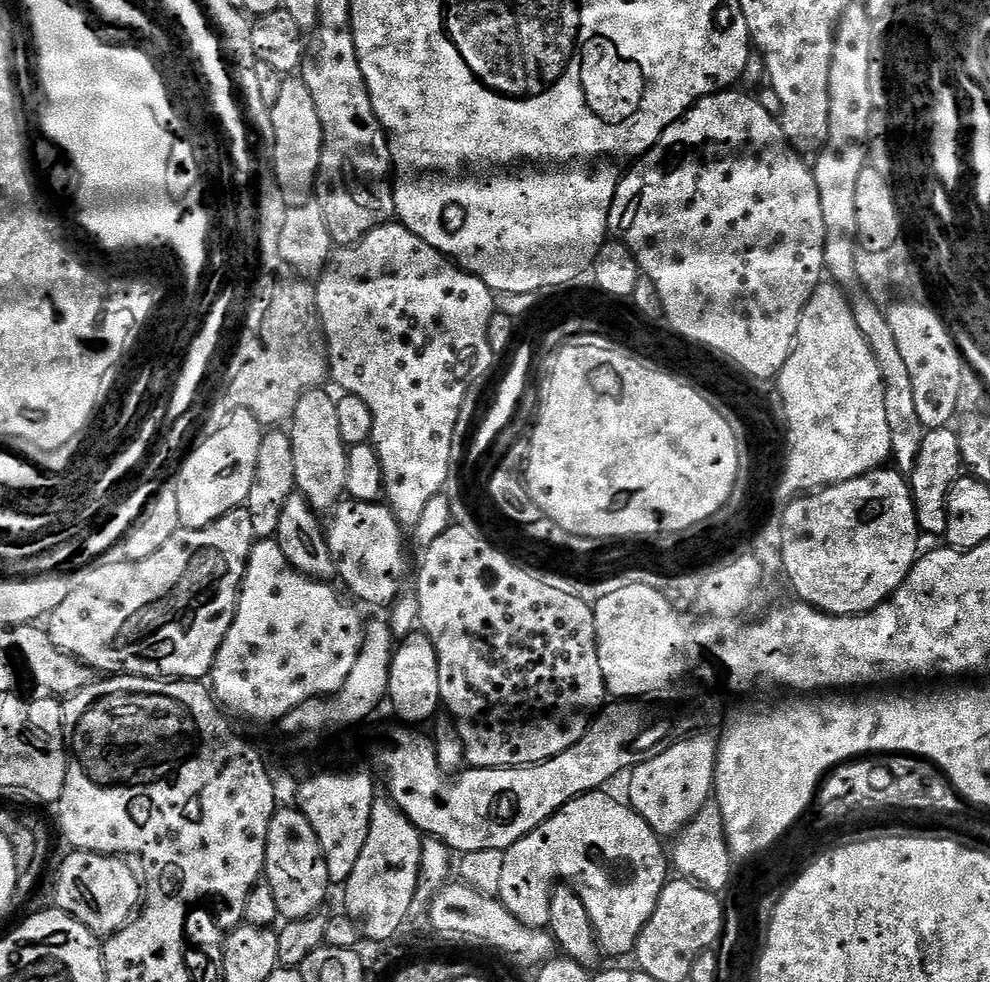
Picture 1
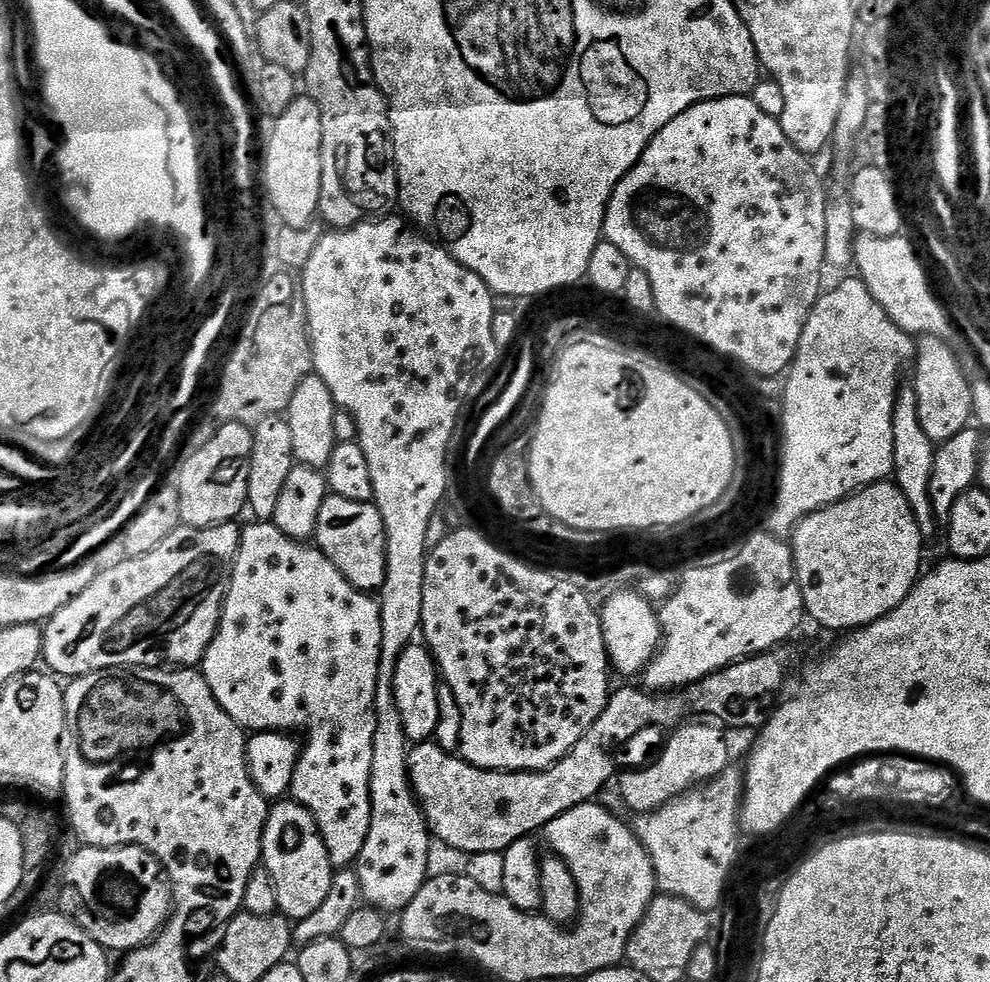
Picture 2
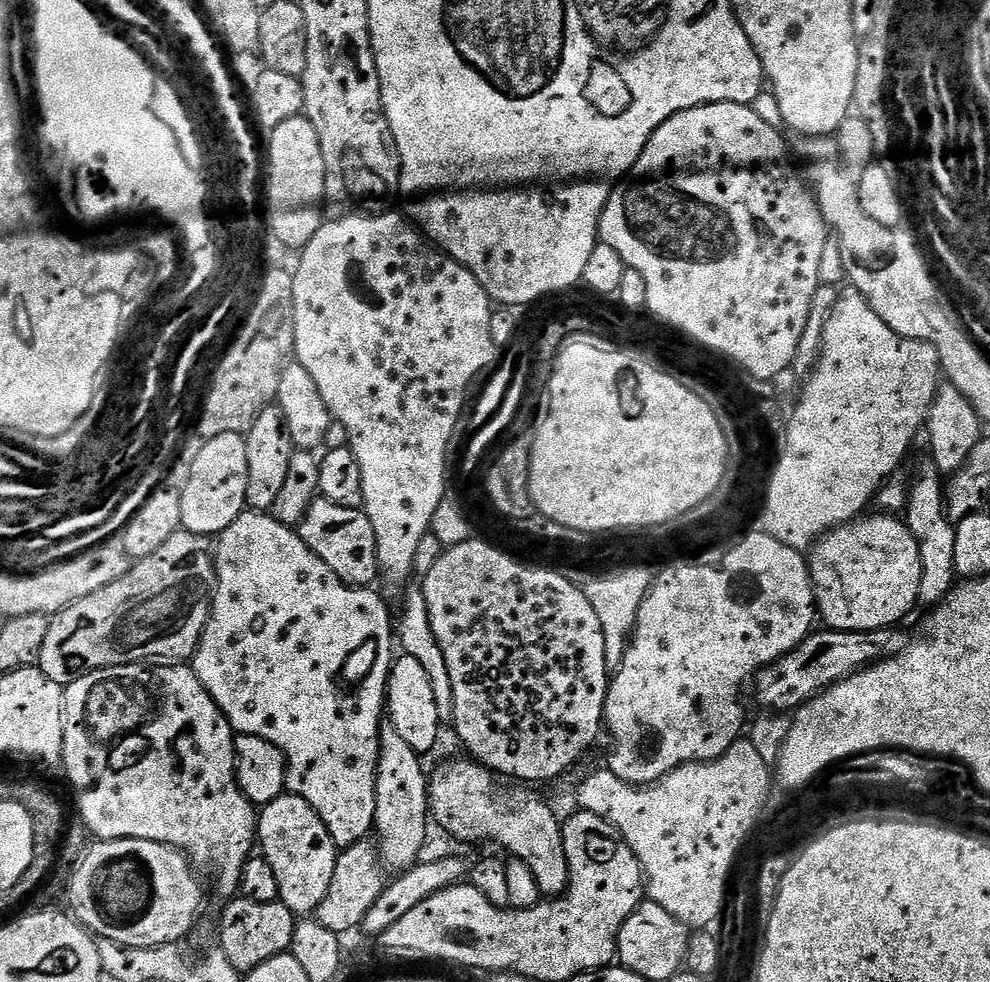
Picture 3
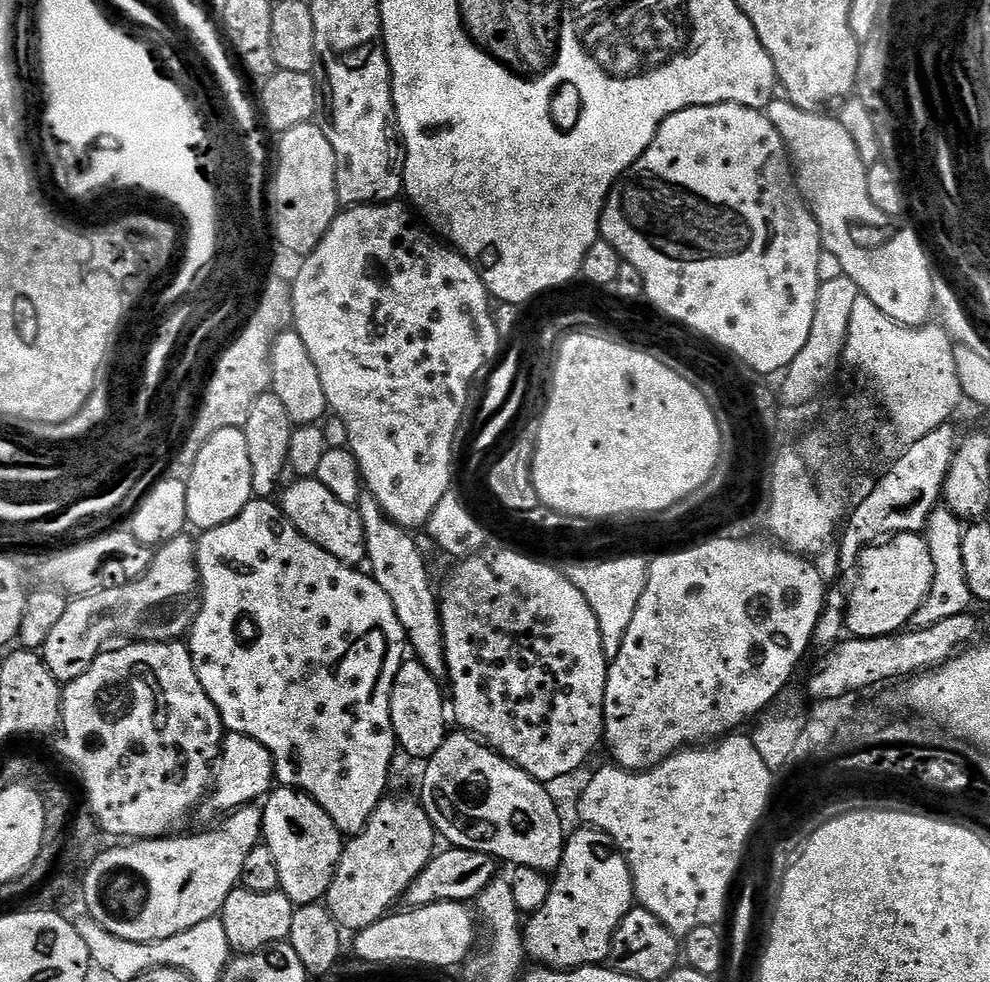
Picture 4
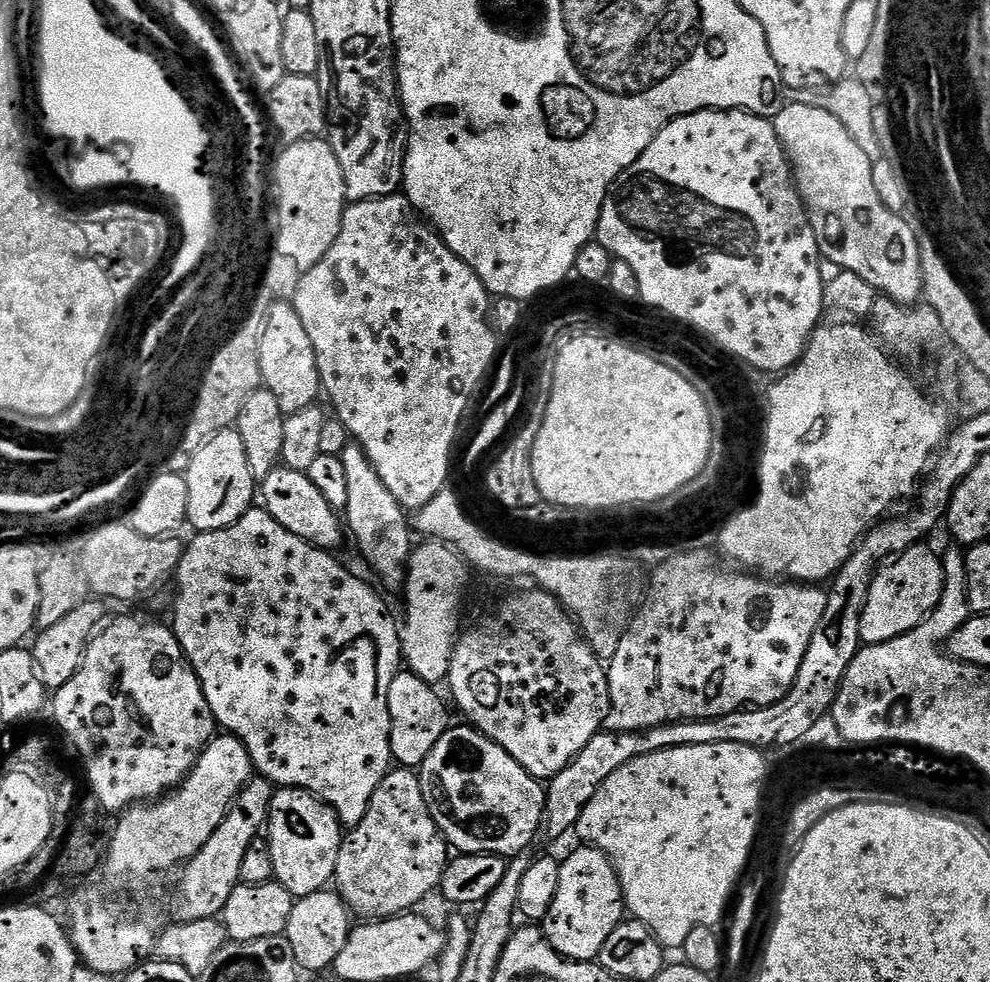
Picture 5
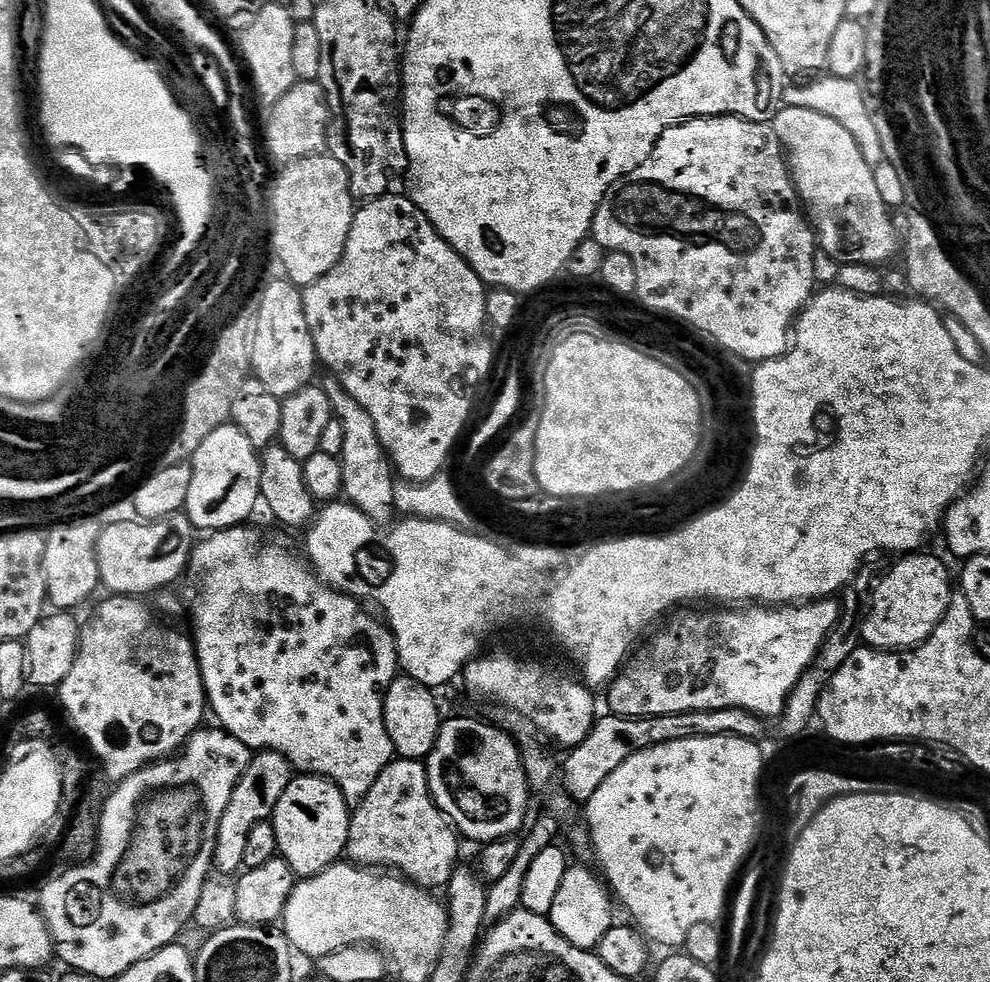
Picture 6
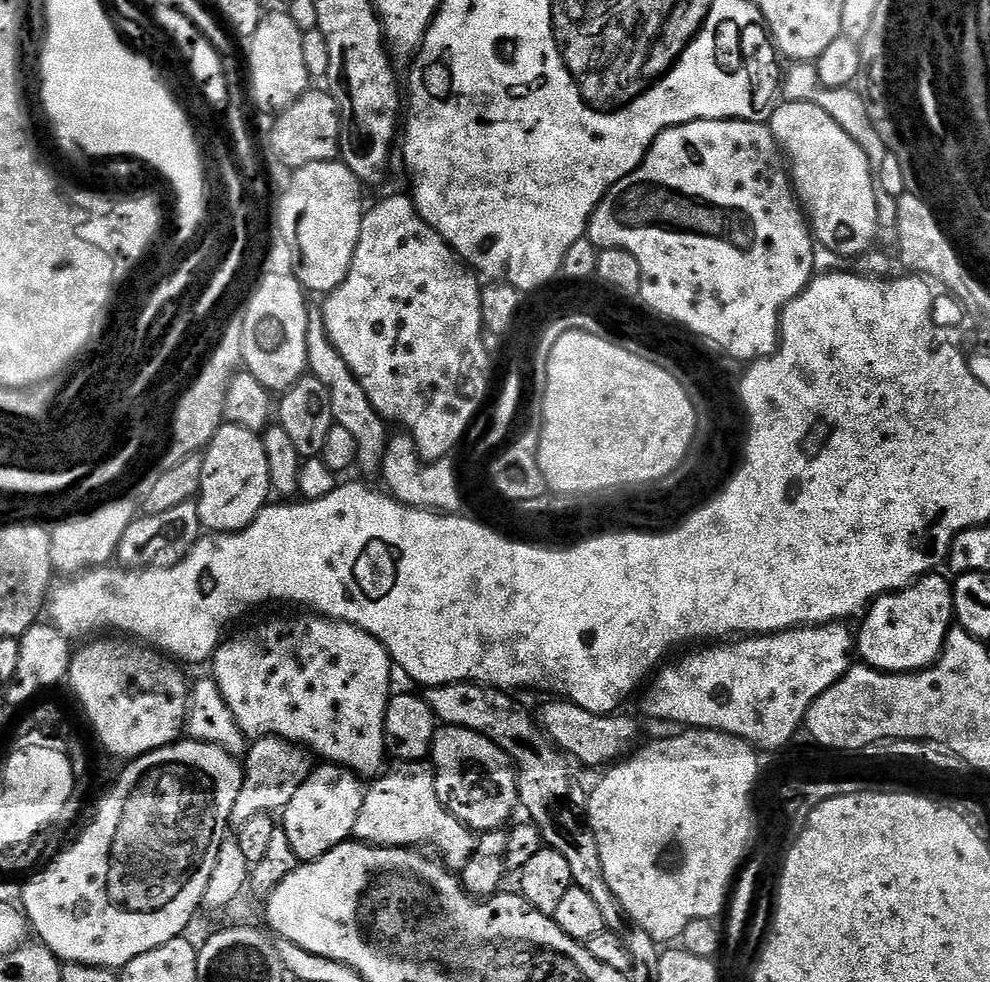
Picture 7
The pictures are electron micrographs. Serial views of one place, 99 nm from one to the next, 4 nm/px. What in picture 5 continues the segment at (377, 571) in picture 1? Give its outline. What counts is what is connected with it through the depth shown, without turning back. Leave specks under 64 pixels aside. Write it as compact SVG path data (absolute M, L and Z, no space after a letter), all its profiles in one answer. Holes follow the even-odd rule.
M278 466L262 482L262 496L264 500L262 506L274 517L290 534L298 534L306 542L310 542L316 548L325 550L336 550L340 544L340 539L346 536L342 527L342 516L337 509L322 498L320 491L314 487L314 482L310 482L307 472L295 472L289 468Z

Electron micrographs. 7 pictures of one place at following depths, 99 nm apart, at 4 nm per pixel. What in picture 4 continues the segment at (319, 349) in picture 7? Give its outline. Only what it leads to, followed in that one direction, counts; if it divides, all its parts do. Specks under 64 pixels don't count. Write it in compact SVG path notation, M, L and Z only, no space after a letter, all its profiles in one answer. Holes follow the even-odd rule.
M361 495L358 505L360 525L364 528L366 546L366 568L371 576L386 590L390 602L394 602L394 614L402 622L402 630L411 655L420 661L435 680L448 680L448 663L444 653L444 635L440 625L438 592L432 589L428 577L429 561L418 554L414 535L409 529L399 528L378 506L373 496Z

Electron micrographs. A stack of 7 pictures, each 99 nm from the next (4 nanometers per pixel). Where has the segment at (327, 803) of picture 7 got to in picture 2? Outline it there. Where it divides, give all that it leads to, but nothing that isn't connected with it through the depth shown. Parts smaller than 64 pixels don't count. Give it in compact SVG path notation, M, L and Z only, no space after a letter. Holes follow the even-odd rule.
M280 802L269 811L264 831L262 864L276 888L279 915L289 921L299 922L310 918L322 906L322 902L326 902L334 869L328 857L326 842L320 837L314 818L302 805Z

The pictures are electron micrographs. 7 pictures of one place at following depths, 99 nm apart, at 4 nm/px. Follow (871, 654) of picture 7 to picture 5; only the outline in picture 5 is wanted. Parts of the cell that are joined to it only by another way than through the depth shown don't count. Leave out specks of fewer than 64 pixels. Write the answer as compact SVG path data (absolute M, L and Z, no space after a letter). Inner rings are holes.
M909 546L873 576L860 623L860 639L865 645L881 644L914 630L938 606L944 589L944 562L924 547L928 546Z

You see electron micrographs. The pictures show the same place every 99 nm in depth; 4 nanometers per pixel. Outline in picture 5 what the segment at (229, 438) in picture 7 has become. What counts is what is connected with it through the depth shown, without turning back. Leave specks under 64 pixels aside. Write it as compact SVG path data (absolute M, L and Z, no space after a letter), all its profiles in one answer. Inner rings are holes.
M235 430L218 433L195 452L184 481L188 491L187 523L193 524L196 532L222 530L238 522L253 507L252 495L258 492L258 482L250 474L250 462L246 462L242 438Z

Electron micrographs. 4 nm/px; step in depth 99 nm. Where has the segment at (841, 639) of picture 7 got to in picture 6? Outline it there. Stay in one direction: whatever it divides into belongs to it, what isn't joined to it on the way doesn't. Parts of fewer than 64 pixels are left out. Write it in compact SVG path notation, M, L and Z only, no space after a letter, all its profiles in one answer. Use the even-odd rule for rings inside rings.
M829 598L795 606L748 606L743 610L708 610L712 612L677 611L655 633L656 637L653 635L633 651L620 675L612 681L606 692L608 704L612 707L609 708L611 715L646 720L666 714L741 708L761 718L779 718L788 705L788 697L798 686L804 673L815 665L821 647L828 641L828 635L835 630L837 622L840 621L840 610L841 605L835 599ZM800 632L808 632L812 640L800 640Z

